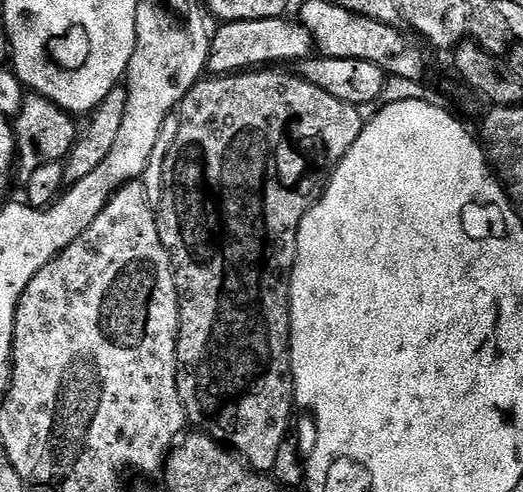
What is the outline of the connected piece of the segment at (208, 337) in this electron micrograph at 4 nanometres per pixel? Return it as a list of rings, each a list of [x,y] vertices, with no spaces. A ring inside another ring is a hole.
[[[250,69],[245,73],[227,74],[225,77],[206,77],[195,83],[192,90],[182,98],[177,108],[178,132],[176,141],[172,141],[172,149],[164,157],[162,170],[162,194],[156,203],[155,219],[157,233],[167,253],[171,267],[174,288],[178,294],[178,353],[176,356],[176,390],[182,399],[187,416],[207,415],[216,422],[208,428],[213,438],[221,441],[227,448],[233,449],[244,460],[245,466],[253,472],[270,473],[276,465],[276,453],[280,445],[288,438],[286,431],[290,427],[290,407],[292,408],[292,387],[282,387],[282,379],[278,375],[270,375],[266,371],[266,335],[262,335],[262,323],[258,323],[258,311],[254,311],[254,295],[258,295],[258,255],[262,255],[262,207],[258,207],[258,183],[262,183],[262,175],[270,171],[270,163],[282,171],[290,171],[294,179],[306,179],[306,183],[323,186],[324,180],[338,166],[338,162],[346,156],[348,149],[360,137],[364,126],[364,115],[353,103],[345,103],[332,93],[324,93],[316,85],[299,77],[297,74],[285,75],[282,69]]]

